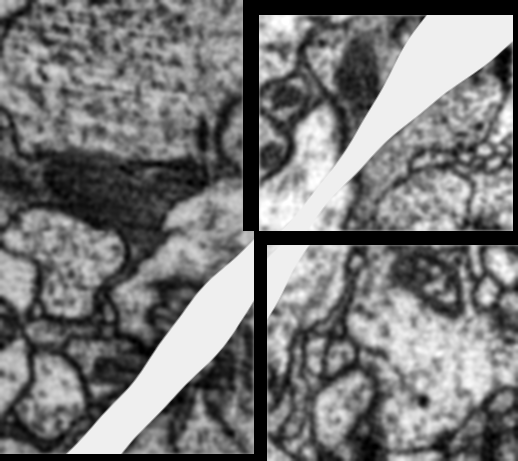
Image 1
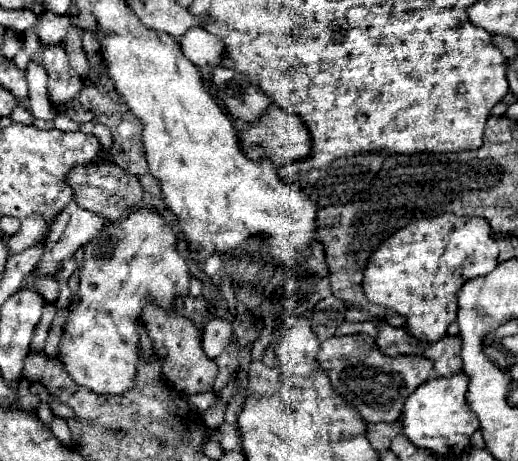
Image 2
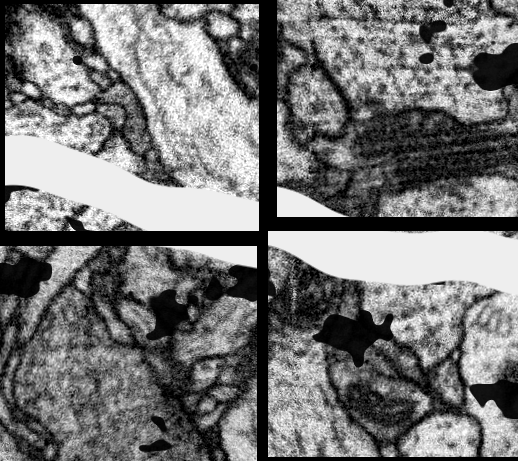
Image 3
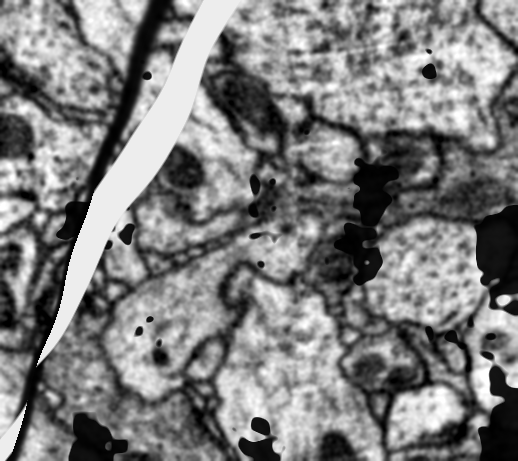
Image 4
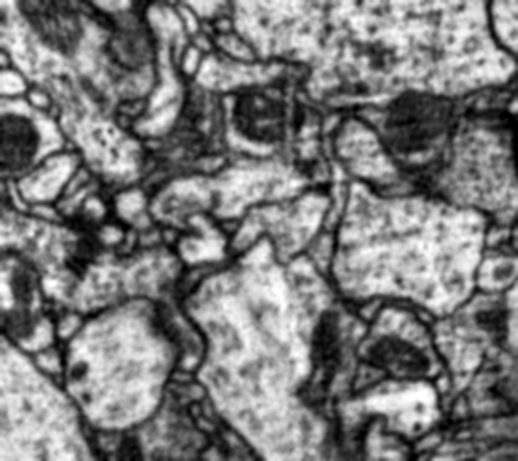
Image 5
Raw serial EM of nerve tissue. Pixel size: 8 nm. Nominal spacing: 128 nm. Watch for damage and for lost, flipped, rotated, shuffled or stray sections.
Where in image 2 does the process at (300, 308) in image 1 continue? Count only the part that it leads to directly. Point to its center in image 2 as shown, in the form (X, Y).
(220, 197)

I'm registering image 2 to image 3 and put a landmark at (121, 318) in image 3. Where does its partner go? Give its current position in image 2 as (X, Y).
(126, 287)

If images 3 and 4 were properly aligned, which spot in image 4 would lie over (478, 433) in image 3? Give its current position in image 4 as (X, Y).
(474, 400)

